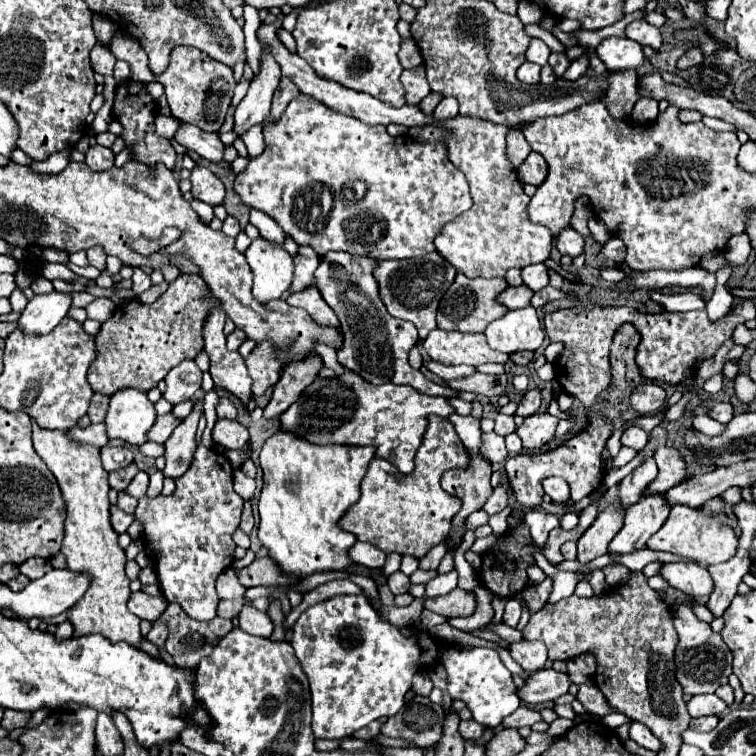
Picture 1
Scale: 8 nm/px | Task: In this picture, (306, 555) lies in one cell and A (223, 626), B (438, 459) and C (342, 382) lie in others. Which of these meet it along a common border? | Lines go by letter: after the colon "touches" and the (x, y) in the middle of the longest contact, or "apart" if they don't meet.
A: apart
B: touches (355, 503)
C: touches (330, 444)

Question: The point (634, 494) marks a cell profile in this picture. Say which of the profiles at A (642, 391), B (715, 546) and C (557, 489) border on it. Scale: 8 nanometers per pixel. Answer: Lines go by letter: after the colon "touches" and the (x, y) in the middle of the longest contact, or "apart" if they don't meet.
A: apart
B: apart
C: apart

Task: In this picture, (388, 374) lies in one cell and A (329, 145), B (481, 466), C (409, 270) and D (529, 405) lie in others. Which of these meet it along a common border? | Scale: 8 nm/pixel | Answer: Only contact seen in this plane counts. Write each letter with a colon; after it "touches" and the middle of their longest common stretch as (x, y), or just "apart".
A: touches (351, 253)
B: apart
C: touches (388, 310)
D: apart

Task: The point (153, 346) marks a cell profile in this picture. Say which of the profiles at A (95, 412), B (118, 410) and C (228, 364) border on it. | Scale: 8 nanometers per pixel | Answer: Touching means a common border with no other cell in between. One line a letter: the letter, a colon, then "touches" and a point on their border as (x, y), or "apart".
A: touches (102, 393)
B: touches (128, 388)
C: touches (204, 324)

